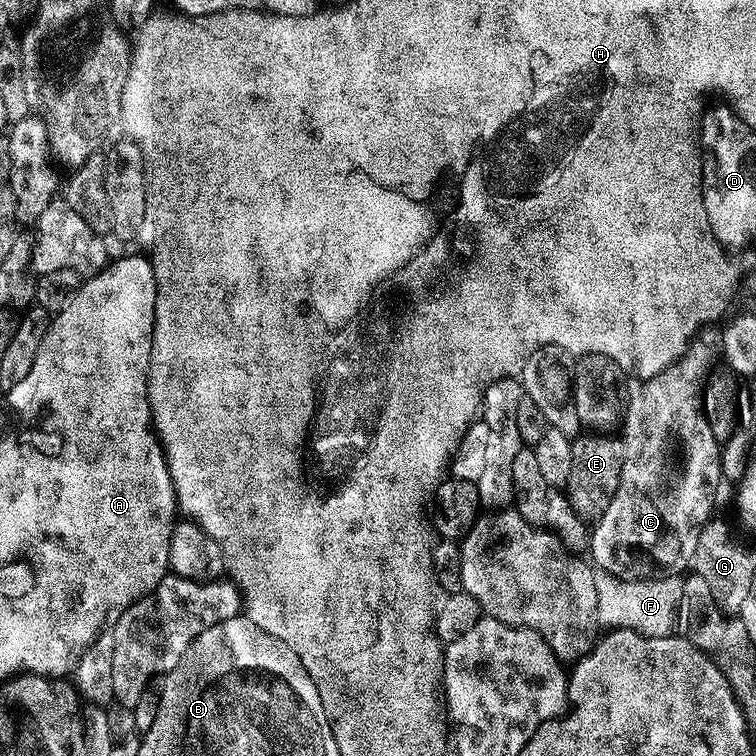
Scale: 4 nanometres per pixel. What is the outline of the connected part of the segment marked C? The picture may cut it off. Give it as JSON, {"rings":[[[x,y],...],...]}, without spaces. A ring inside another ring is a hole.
{"rings":[[[693,339],[684,355],[668,368],[661,369],[656,376],[647,377],[641,383],[644,385],[640,393],[627,401],[622,421],[622,478],[618,482],[618,490],[614,490],[614,498],[610,498],[606,510],[590,528],[590,560],[600,572],[609,572],[611,576],[640,578],[651,573],[648,571],[652,564],[657,564],[660,570],[687,569],[696,552],[700,530],[713,515],[716,487],[722,481],[722,444],[719,444],[718,433],[702,407],[700,395],[702,385],[713,371],[712,363],[716,356],[718,360],[718,348],[715,343],[712,345],[710,341],[700,339]]]}

